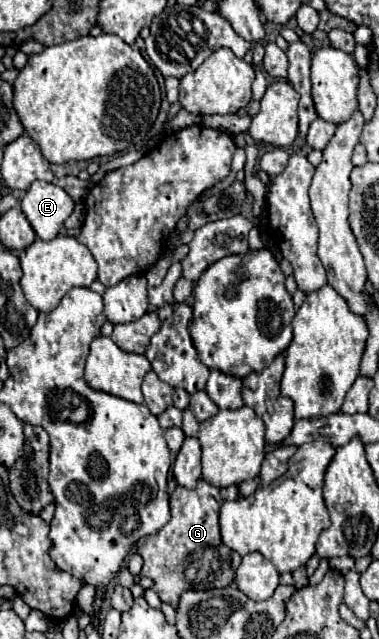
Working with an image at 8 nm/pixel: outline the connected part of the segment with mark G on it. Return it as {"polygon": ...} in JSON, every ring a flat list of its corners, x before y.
{"polygon":[[200,479,194,489,176,487,170,495,172,519,156,535,148,535,136,543,136,553,144,559,140,575,154,581,152,589,164,603,176,607,180,591,184,589,226,587,232,583,232,551,222,545,218,529,218,509,222,501,220,489,204,479]]}

